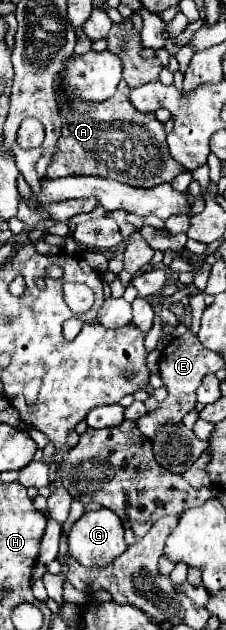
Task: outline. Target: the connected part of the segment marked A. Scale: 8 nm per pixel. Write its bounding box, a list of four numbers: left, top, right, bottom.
[47,81,185,187]

